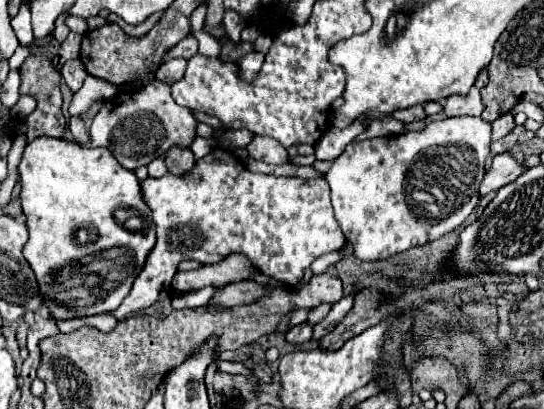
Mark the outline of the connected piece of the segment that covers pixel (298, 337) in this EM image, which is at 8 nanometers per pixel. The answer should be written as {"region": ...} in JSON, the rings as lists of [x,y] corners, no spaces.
{"region":[[[305,321],[305,323],[301,323],[301,325],[291,327],[285,337],[287,337],[289,343],[305,343],[305,341],[311,337],[311,333],[313,333],[313,325]]]}

